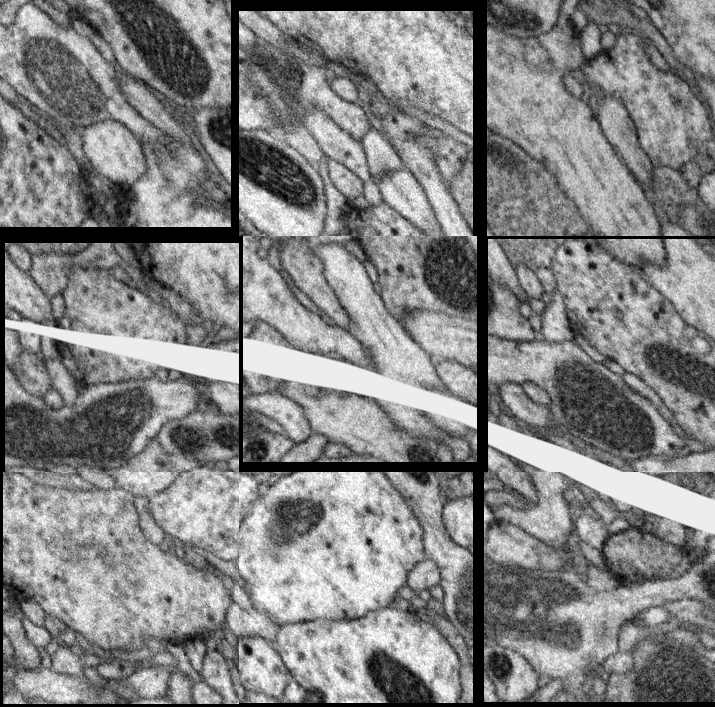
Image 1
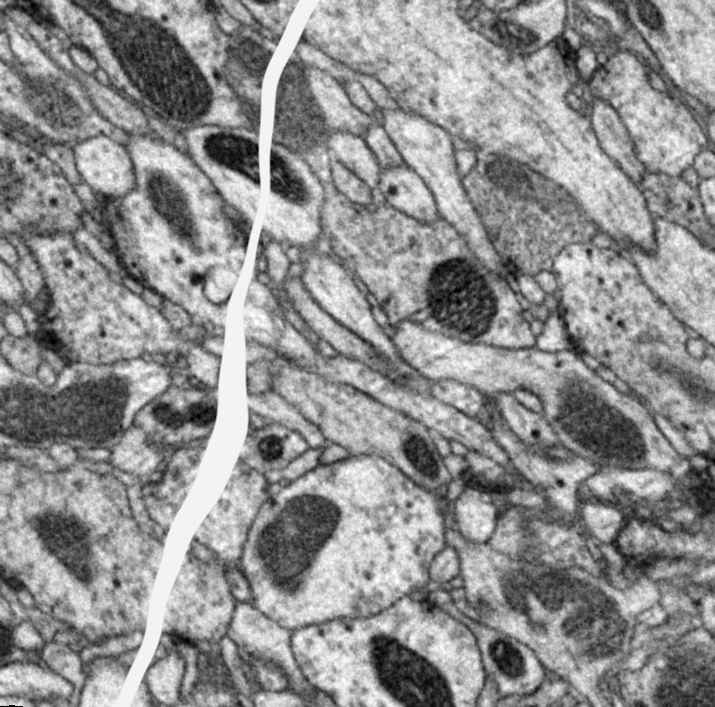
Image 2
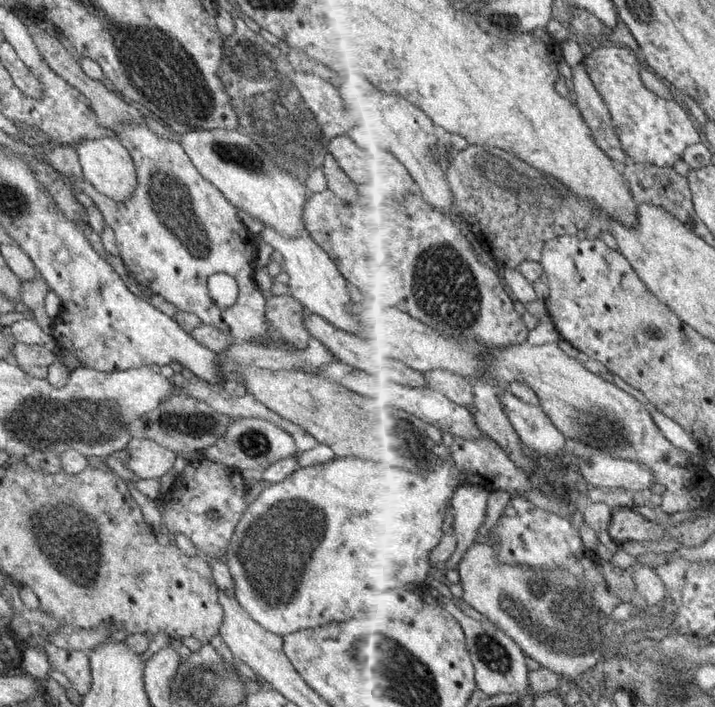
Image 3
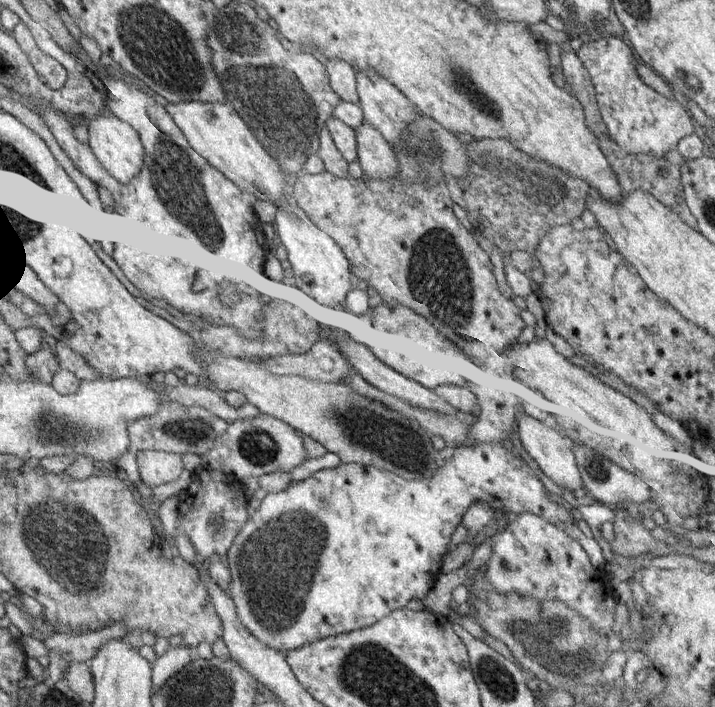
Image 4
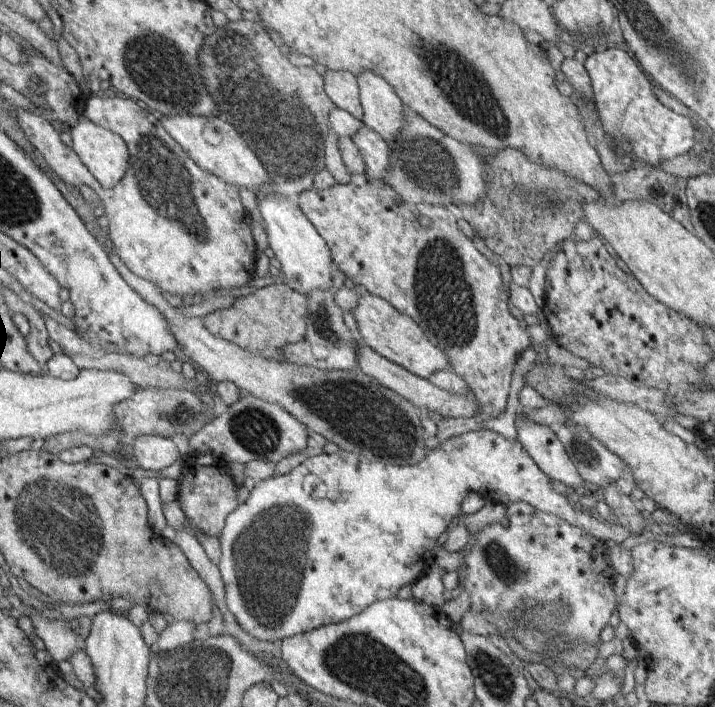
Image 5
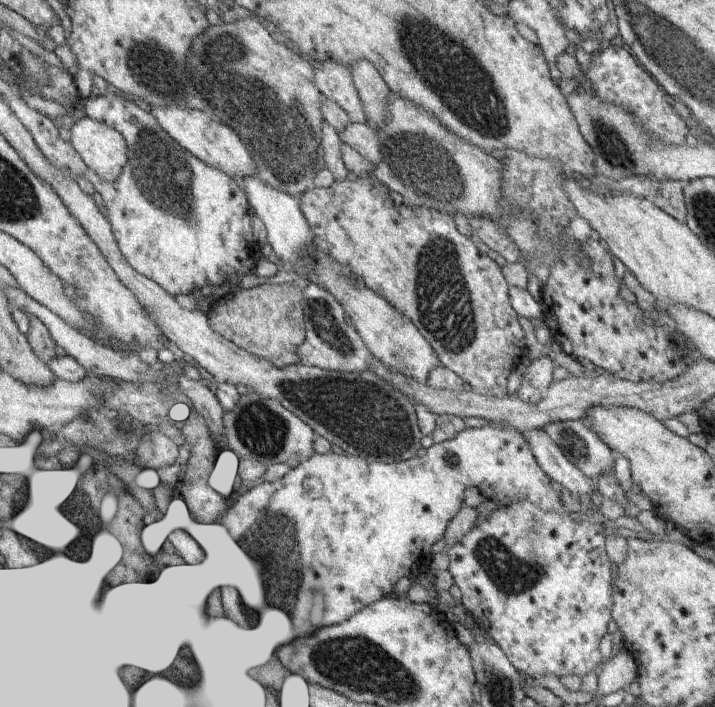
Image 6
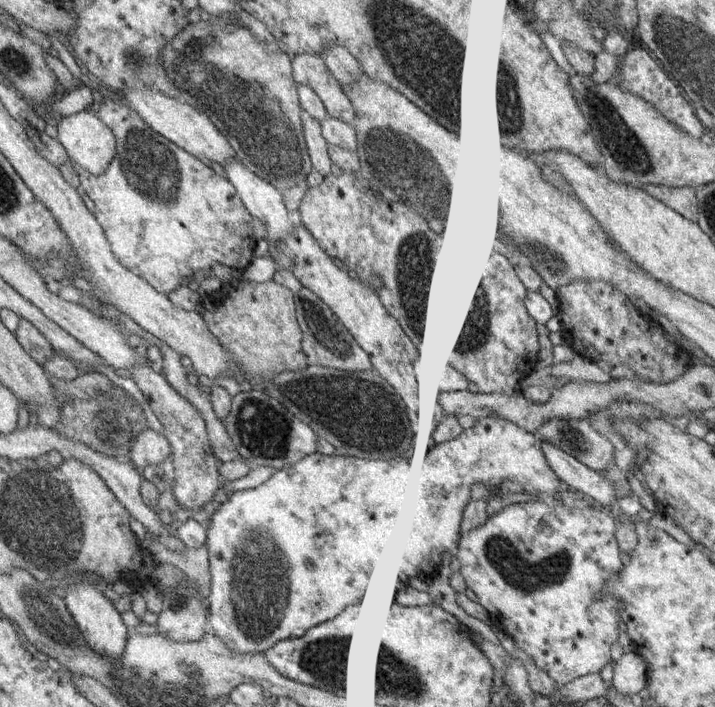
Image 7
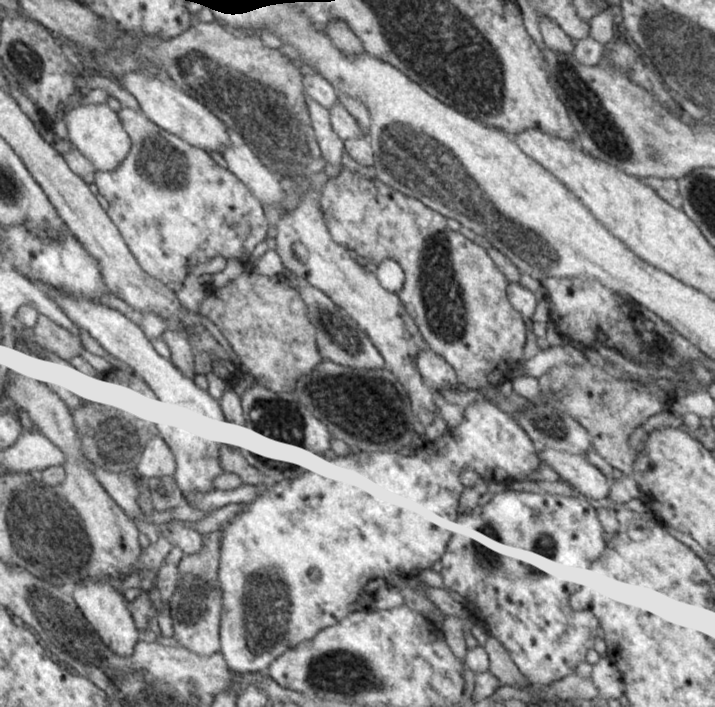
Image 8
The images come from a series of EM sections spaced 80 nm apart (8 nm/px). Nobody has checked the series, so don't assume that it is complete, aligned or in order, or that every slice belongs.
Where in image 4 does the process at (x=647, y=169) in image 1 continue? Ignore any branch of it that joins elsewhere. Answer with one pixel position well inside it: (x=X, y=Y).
(x=575, y=73)

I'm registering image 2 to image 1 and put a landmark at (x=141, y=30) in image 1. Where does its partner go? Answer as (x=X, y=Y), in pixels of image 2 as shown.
(x=138, y=54)

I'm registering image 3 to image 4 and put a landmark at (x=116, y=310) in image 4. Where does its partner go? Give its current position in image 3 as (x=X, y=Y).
(x=111, y=300)

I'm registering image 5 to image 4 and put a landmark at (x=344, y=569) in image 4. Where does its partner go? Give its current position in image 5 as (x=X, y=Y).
(x=339, y=555)

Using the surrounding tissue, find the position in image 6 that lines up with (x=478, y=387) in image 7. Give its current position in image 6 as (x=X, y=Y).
(x=468, y=385)

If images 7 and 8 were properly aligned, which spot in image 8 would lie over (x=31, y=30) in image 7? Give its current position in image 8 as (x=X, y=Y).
(x=40, y=26)

